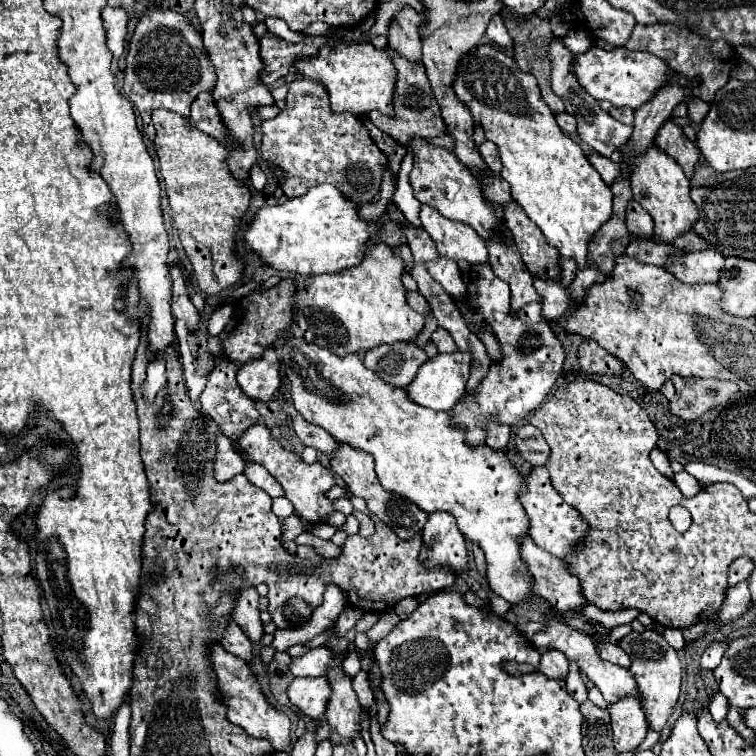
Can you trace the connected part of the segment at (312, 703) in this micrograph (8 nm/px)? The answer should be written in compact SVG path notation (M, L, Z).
M296 677L286 693L300 713L312 719L322 719L332 689L326 677Z

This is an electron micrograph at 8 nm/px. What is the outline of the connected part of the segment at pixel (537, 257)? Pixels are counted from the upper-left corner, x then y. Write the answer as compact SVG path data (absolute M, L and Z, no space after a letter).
M510 201L504 209L504 217L528 271L536 277L548 275L550 279L560 279L560 253L556 253L556 249L552 249L552 245L544 241L544 235L540 233L538 225L528 221L524 209Z

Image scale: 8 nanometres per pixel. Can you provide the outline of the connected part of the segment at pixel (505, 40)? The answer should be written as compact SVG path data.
M500 15L492 17L492 21L490 21L488 29L486 29L486 37L492 43L496 43L498 47L512 47L512 39L510 39L510 35L508 35L508 31L506 31Z

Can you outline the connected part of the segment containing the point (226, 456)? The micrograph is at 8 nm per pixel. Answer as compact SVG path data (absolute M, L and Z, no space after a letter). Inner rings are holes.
M218 433L216 439L216 459L214 459L214 473L216 481L228 481L244 471L244 459L232 449L230 439Z

